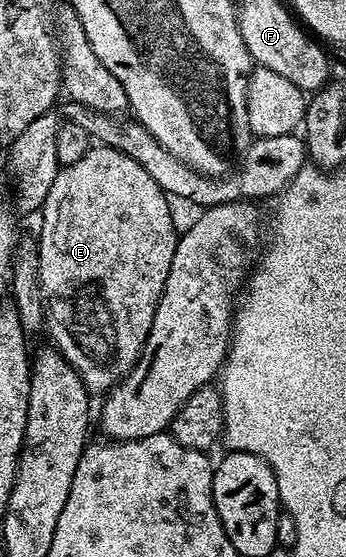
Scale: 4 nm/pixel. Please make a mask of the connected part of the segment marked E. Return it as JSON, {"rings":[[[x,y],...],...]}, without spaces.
{"rings":[[[100,145],[90,146],[88,153],[75,161],[75,165],[61,167],[51,189],[41,206],[41,235],[37,239],[39,253],[39,281],[41,282],[41,298],[45,300],[45,321],[47,332],[53,338],[52,346],[81,375],[86,389],[91,393],[108,393],[116,383],[127,377],[127,373],[137,364],[143,345],[147,341],[147,333],[151,329],[151,321],[155,321],[155,309],[159,305],[159,297],[163,297],[163,285],[167,281],[167,273],[171,273],[171,257],[175,257],[175,245],[179,238],[179,227],[173,224],[173,215],[169,212],[170,196],[166,195],[159,185],[130,155],[124,155],[114,147]]]}

